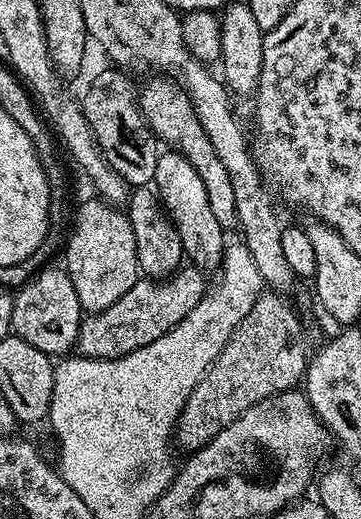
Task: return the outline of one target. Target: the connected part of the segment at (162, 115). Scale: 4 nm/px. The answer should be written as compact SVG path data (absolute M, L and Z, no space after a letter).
M153 77L149 87L141 87L139 91L139 102L141 112L145 115L145 120L149 123L149 128L153 134L166 148L177 151L191 165L195 165L195 173L203 177L203 186L207 188L207 197L211 201L211 210L215 212L215 221L226 229L237 227L237 210L235 209L235 189L231 186L231 177L227 174L227 168L223 166L223 161L211 149L211 141L207 133L203 133L203 127L199 125L199 117L193 108L193 102L189 100L188 93L185 92L172 78Z

